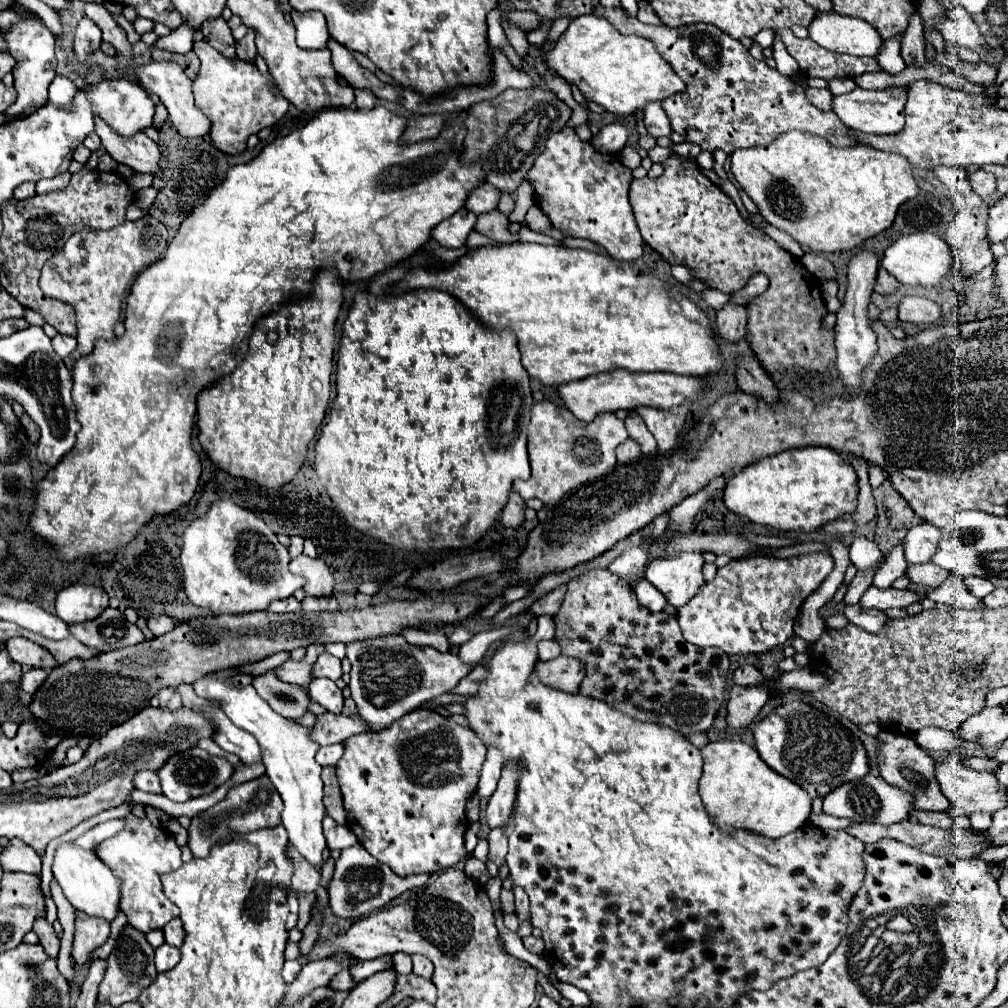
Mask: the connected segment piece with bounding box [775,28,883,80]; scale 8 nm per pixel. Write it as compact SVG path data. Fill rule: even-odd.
M789 28L775 30L777 38L785 44L787 52L797 60L805 76L817 76L831 80L837 76L857 78L865 72L881 72L877 58L857 58L849 54L837 54L821 48L811 38L797 38Z

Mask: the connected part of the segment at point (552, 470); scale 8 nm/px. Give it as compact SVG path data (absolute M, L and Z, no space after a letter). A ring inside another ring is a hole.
M549 400L537 402L531 410L531 422L527 428L529 442L529 462L531 462L531 478L515 480L513 490L519 492L525 500L539 498L543 504L557 504L571 490L579 486L587 486L615 470L615 448L623 444L629 434L625 430L625 422L615 414L603 414L595 418L595 424L587 424L577 420L567 408L557 406ZM595 426L595 436L591 434Z

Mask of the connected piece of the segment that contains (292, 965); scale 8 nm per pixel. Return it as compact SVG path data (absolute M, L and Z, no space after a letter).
M287 960L287 962L285 962L285 966L283 966L283 980L285 980L287 984L289 984L289 982L293 982L293 980L297 978L299 970L301 970L299 960Z

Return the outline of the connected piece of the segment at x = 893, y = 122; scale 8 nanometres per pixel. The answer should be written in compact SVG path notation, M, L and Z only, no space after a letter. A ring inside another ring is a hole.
M855 88L849 94L833 98L833 112L841 118L841 122L847 128L867 134L897 134L905 126L905 116L903 116L905 102L907 102L905 88L887 88L887 90Z

